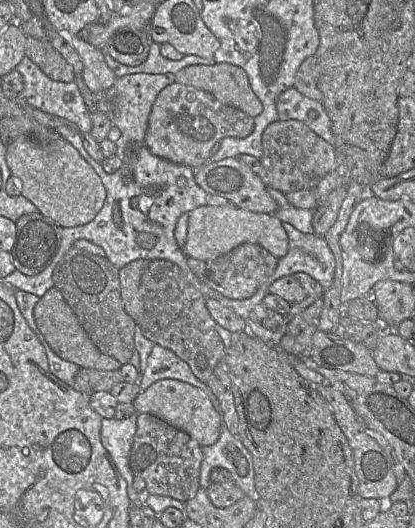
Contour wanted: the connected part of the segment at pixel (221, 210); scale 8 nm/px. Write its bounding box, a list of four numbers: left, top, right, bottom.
[184,206,288,260]

